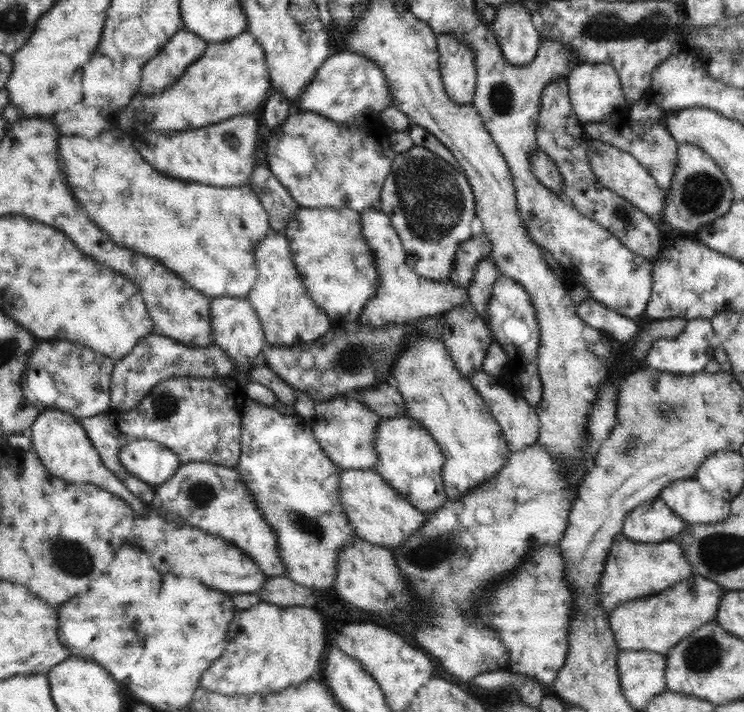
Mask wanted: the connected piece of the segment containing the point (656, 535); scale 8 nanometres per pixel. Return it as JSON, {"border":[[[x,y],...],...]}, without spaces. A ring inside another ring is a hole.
{"border":[[[659,496],[633,508],[623,521],[624,536],[645,543],[668,541],[687,527],[687,522]]]}

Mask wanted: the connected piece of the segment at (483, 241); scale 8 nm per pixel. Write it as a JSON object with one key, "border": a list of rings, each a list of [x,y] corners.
{"border":[[[486,235],[470,237],[466,242],[460,244],[453,262],[453,269],[449,274],[449,283],[467,289],[474,278],[477,263],[490,256],[491,249],[492,246]]]}

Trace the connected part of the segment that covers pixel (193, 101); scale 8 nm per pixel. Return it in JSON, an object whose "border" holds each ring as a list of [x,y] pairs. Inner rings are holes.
{"border":[[[246,30],[227,41],[207,43],[204,54],[186,68],[182,76],[168,88],[156,94],[138,92],[132,97],[130,104],[116,118],[123,134],[142,134],[156,132],[168,134],[176,130],[208,127],[232,116],[258,114],[271,92],[269,70],[265,54],[260,43]]]}

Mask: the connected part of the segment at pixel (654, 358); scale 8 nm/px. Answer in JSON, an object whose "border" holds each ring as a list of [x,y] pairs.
{"border":[[[698,317],[687,321],[685,329],[673,339],[658,339],[651,348],[643,353],[643,366],[675,375],[691,375],[704,370],[710,362],[710,346],[716,345],[716,336],[711,319]]]}

